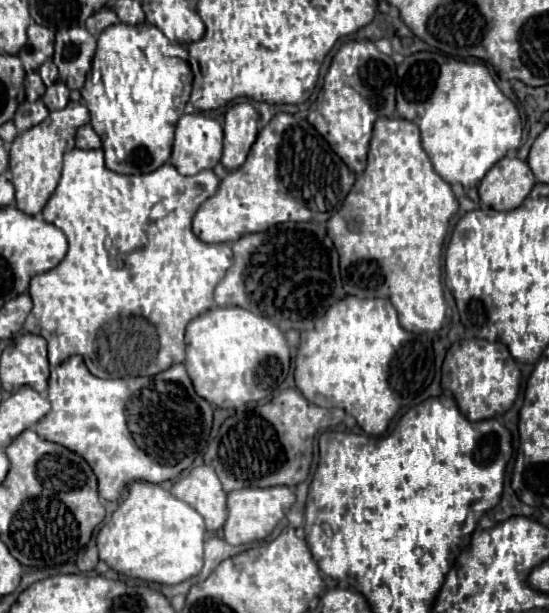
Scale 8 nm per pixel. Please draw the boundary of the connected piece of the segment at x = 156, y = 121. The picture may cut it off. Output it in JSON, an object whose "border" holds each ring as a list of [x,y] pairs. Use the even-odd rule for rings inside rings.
{"border":[[[144,22],[136,26],[114,24],[98,36],[98,50],[88,72],[82,98],[92,116],[92,128],[102,138],[106,166],[120,174],[146,174],[160,168],[172,154],[174,128],[192,90],[192,70],[188,64],[188,50],[170,42],[156,26]]]}

